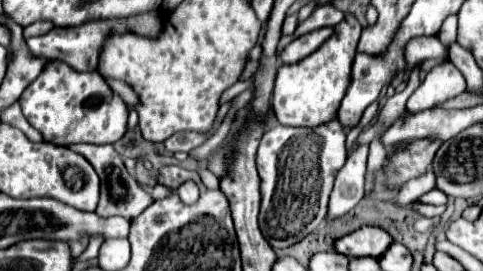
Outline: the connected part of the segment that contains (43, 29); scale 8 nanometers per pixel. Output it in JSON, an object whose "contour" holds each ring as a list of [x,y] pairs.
{"contour":[[[40,20],[27,26],[23,30],[24,39],[27,40],[32,35],[43,35],[54,28],[54,24],[50,21]]]}

